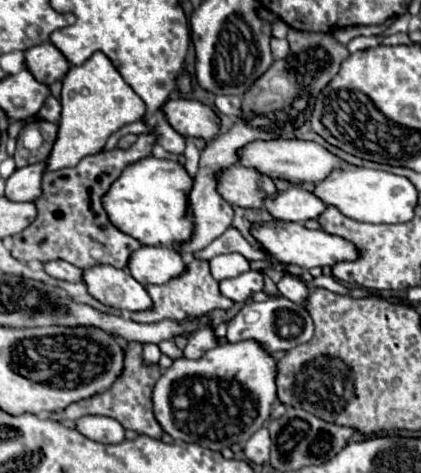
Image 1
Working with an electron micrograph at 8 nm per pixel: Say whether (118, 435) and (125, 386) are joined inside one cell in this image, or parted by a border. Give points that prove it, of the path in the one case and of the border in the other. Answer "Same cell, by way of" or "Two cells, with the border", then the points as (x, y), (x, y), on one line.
Two cells, with the border (74, 426), (80, 417), (99, 415), (116, 419), (125, 430)

